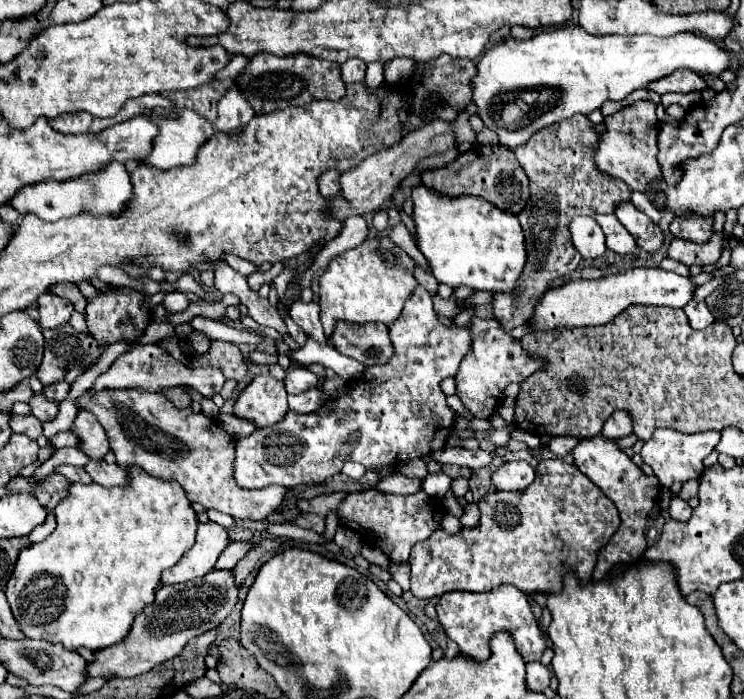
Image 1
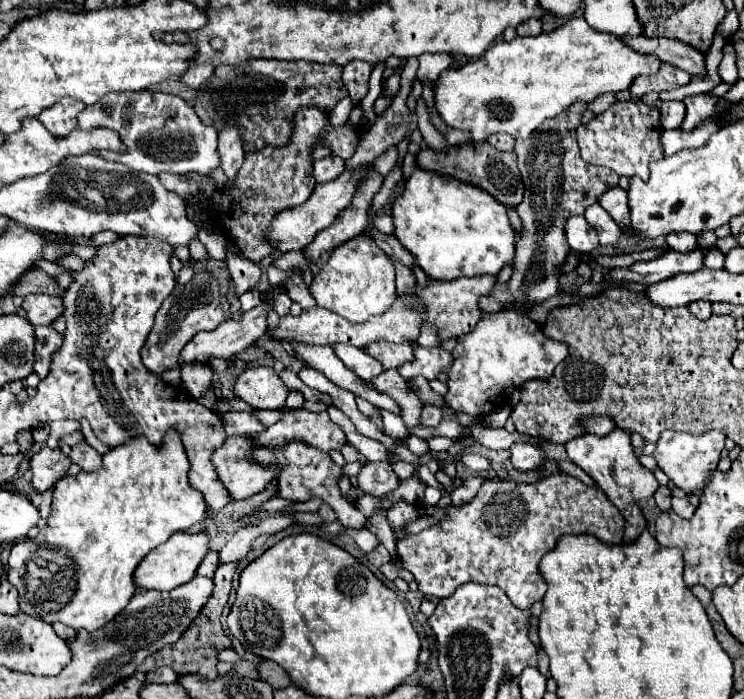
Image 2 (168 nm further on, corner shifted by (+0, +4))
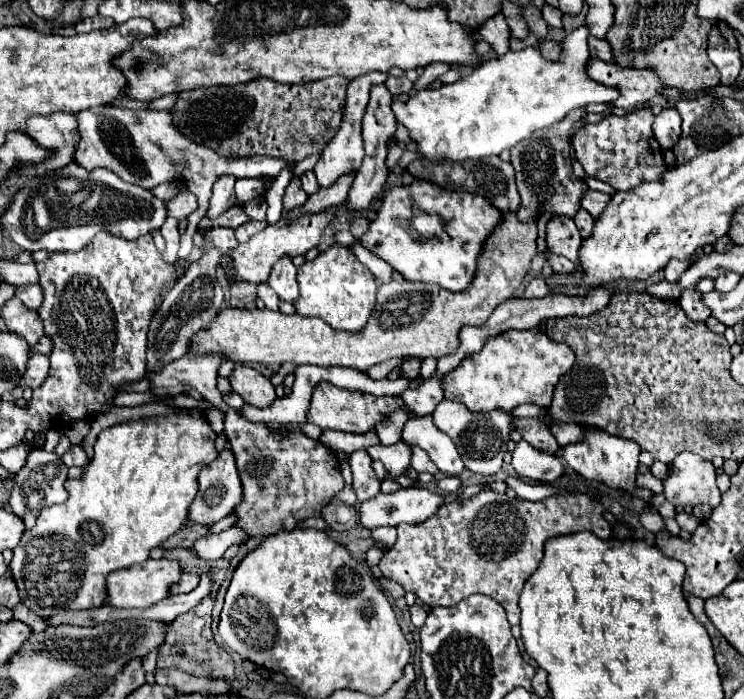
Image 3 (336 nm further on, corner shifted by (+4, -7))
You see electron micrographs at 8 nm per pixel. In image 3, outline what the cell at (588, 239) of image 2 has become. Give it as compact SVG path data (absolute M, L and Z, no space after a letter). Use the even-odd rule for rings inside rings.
M553 217L547 223L547 249L555 255L563 255L577 263L581 247L581 235L571 217Z

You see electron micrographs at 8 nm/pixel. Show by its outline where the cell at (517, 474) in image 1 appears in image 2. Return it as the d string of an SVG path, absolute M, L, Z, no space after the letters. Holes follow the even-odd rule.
M517 442L511 446L511 466L517 472L535 470L537 466L541 466L541 462L543 462L543 454L537 446L525 442Z

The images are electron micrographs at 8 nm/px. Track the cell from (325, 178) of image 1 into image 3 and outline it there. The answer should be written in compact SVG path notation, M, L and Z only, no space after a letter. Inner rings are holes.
M305 171L305 173L301 175L301 187L305 189L307 195L313 195L313 193L319 191L317 179L315 179L315 173L313 173L313 171Z

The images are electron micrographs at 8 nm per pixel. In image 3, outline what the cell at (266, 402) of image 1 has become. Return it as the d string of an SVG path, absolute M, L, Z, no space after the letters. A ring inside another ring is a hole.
M235 365L233 373L229 375L229 381L231 381L233 391L239 393L243 401L249 405L269 407L269 403L273 403L275 399L275 389L271 381L263 373L247 365Z

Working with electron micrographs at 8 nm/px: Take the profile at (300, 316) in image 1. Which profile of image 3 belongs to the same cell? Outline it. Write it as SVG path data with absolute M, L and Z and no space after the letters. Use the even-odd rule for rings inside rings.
M283 257L277 261L277 265L271 271L269 285L275 289L279 299L293 303L299 295L299 285L297 285L297 267L289 257Z

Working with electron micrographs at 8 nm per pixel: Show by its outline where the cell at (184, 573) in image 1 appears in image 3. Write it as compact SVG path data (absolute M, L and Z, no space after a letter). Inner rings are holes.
M147 559L145 563L127 567L127 569L117 569L111 571L107 575L107 599L105 605L109 607L117 607L117 609L131 609L131 607L151 607L157 601L161 601L163 597L169 597L169 587L179 581L181 577L181 567L177 561L169 561L169 559Z

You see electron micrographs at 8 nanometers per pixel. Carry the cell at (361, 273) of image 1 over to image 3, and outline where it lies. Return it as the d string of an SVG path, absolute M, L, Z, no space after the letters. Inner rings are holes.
M333 245L327 251L319 253L313 261L305 261L299 267L297 281L301 293L293 305L299 315L325 319L325 323L343 331L359 331L361 327L365 327L369 311L373 311L375 303L377 279L365 265L357 261L349 247Z

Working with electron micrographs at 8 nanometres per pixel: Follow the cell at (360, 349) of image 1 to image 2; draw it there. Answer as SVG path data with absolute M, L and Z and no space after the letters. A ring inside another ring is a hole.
M373 342L369 346L365 346L365 352L369 356L373 356L375 360L379 360L383 364L385 370L391 370L391 368L399 368L403 362L409 362L413 360L413 350L407 342L403 344L389 344L389 342Z

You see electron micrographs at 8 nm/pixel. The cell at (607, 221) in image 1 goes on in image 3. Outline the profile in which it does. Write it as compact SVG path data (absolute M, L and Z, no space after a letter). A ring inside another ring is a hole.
M579 209L573 219L575 219L575 225L577 225L581 237L583 237L583 239L589 237L589 235L591 235L591 229L593 229L593 223L595 223L593 217L591 217L587 211L581 211L581 209Z

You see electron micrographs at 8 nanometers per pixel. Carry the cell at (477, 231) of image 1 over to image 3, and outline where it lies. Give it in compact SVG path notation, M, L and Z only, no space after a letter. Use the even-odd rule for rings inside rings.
M415 179L409 187L393 187L385 193L375 219L361 237L361 245L389 263L407 281L435 283L449 291L463 291L473 281L477 255L499 219L501 211L481 195L455 193Z

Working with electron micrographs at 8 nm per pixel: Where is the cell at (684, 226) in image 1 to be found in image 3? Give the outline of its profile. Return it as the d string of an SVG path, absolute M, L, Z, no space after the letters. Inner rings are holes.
M673 259L673 263L669 263L669 267L663 269L665 279L667 279L669 283L675 283L675 281L681 277L681 273L689 267L689 263L691 263L691 259L687 259L685 263L677 263L677 259Z

